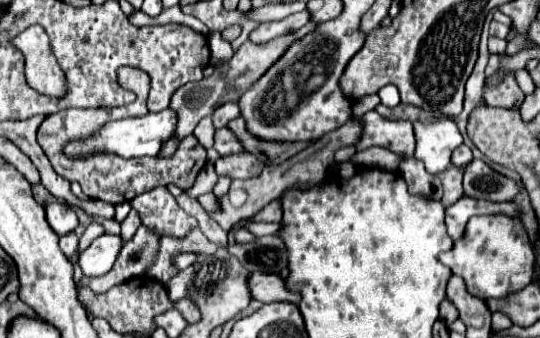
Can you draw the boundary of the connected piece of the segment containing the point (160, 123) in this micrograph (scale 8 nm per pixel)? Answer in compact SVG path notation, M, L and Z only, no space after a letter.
M164 109L160 113L148 113L144 117L126 117L118 121L108 121L100 131L86 139L78 141L68 141L64 145L64 155L66 157L92 157L92 155L102 155L102 153L112 153L120 157L144 157L144 155L156 155L166 139L174 133L176 125L176 113L172 109Z

